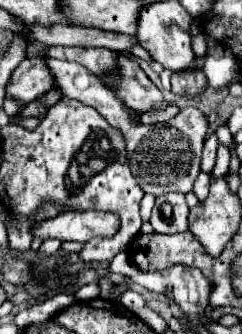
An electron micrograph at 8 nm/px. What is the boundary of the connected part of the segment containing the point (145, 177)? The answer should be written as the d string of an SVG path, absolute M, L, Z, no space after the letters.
M46 59L46 63L56 79L56 85L62 89L64 97L70 97L70 99L82 101L84 105L94 107L114 129L118 129L124 135L132 175L136 177L144 193L152 193L154 197L158 197L170 191L180 191L180 193L192 191L194 179L200 173L202 143L208 133L208 117L202 111L194 107L186 107L176 117L172 117L170 123L144 125L86 67L80 67L78 63L56 61L56 59Z

